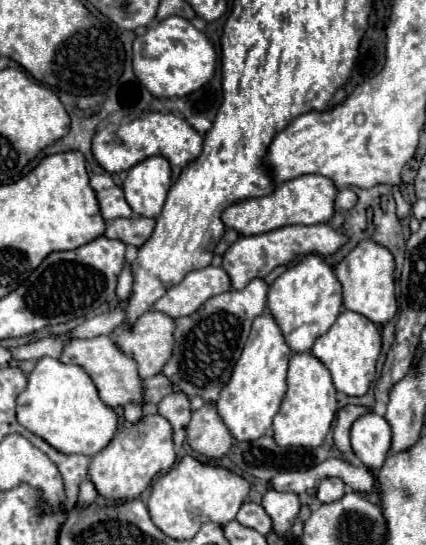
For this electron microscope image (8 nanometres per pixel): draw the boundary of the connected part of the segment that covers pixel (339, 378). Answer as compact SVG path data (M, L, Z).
M343 310L335 324L329 328L329 332L315 340L311 354L319 358L325 368L333 376L333 384L337 392L343 392L347 396L363 396L367 394L373 378L375 378L375 364L381 352L381 332L379 326L375 326L371 320L357 312Z

